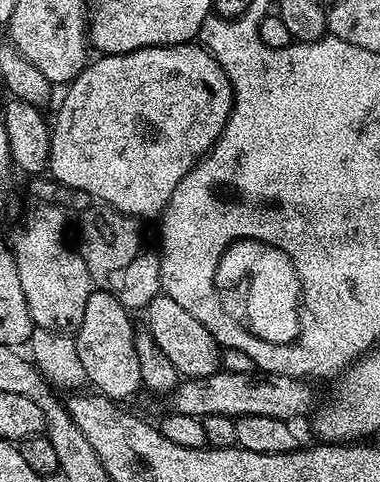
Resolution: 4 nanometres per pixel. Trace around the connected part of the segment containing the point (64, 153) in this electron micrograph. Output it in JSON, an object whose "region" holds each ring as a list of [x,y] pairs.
{"region":[[[197,42],[181,43],[171,47],[145,47],[123,55],[102,55],[95,63],[94,60],[87,62],[86,67],[69,83],[65,91],[66,96],[58,107],[58,116],[52,119],[50,128],[49,174],[54,174],[56,182],[63,183],[74,191],[83,191],[84,194],[91,195],[94,198],[91,200],[107,207],[114,207],[122,214],[137,217],[142,221],[149,215],[161,216],[162,210],[172,197],[172,192],[176,190],[176,185],[180,185],[185,175],[210,152],[228,121],[230,110],[234,107],[234,90],[224,69],[206,52],[206,48]]]}

